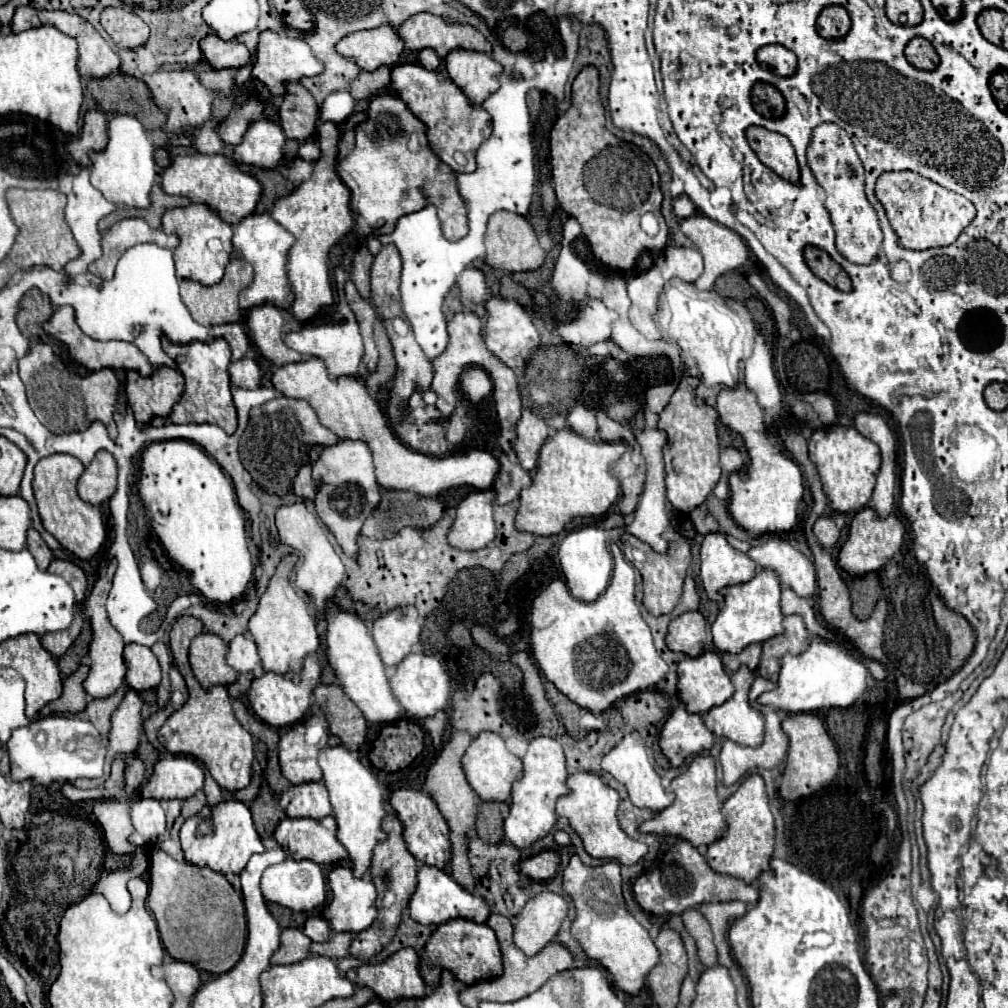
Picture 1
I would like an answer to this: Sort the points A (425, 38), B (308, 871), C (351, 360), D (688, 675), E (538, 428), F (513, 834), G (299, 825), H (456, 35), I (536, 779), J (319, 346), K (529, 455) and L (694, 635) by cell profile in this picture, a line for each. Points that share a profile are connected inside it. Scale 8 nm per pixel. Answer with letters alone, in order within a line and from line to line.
A H
B
C J
D
E K
F I
G
L

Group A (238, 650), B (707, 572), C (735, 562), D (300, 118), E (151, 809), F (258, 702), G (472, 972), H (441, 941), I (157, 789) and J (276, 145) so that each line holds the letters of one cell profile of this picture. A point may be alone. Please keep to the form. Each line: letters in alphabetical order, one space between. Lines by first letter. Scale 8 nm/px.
A
B C
D
E
F
G H
I
J

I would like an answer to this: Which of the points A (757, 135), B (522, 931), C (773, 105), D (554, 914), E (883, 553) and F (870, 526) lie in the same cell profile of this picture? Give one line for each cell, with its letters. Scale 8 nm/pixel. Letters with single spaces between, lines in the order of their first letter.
A
B D
C
E F

